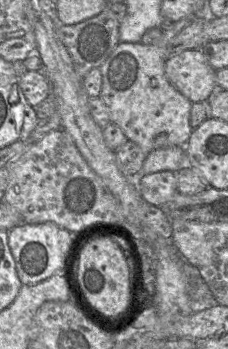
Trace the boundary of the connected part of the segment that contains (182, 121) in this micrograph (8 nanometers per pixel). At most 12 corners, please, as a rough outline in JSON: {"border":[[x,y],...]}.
{"border":[[120,42],[99,67],[111,122],[150,153],[185,147],[193,103],[167,45]]}

